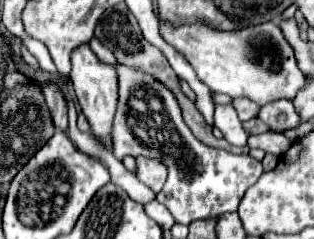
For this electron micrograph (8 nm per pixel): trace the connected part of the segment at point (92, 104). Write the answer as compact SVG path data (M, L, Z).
M82 44L78 48L74 48L72 52L72 72L70 72L70 80L74 84L74 92L78 98L78 104L82 108L82 112L86 114L94 136L98 136L104 144L108 144L108 132L112 128L112 116L116 110L116 100L118 100L118 80L116 80L116 70L114 66L102 62L88 44Z

